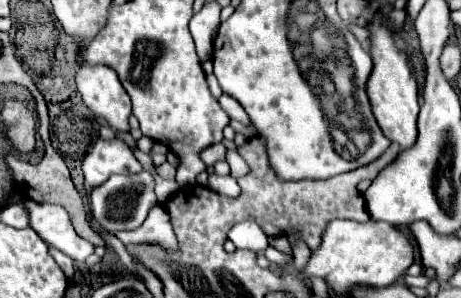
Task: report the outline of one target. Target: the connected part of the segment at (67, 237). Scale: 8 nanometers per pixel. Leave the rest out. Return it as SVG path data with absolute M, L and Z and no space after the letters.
M26 199L24 205L30 211L30 227L40 235L40 239L74 261L86 261L94 253L94 245L76 235L72 223L66 221L66 211L60 205L36 203Z

